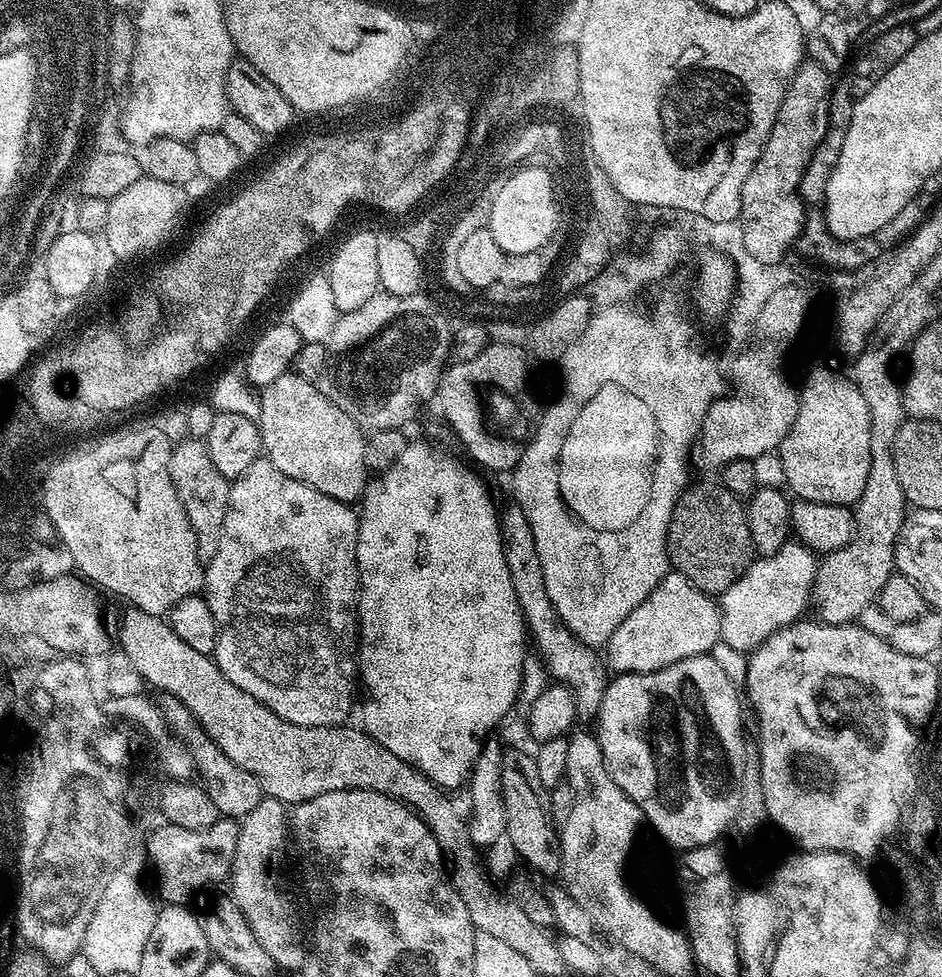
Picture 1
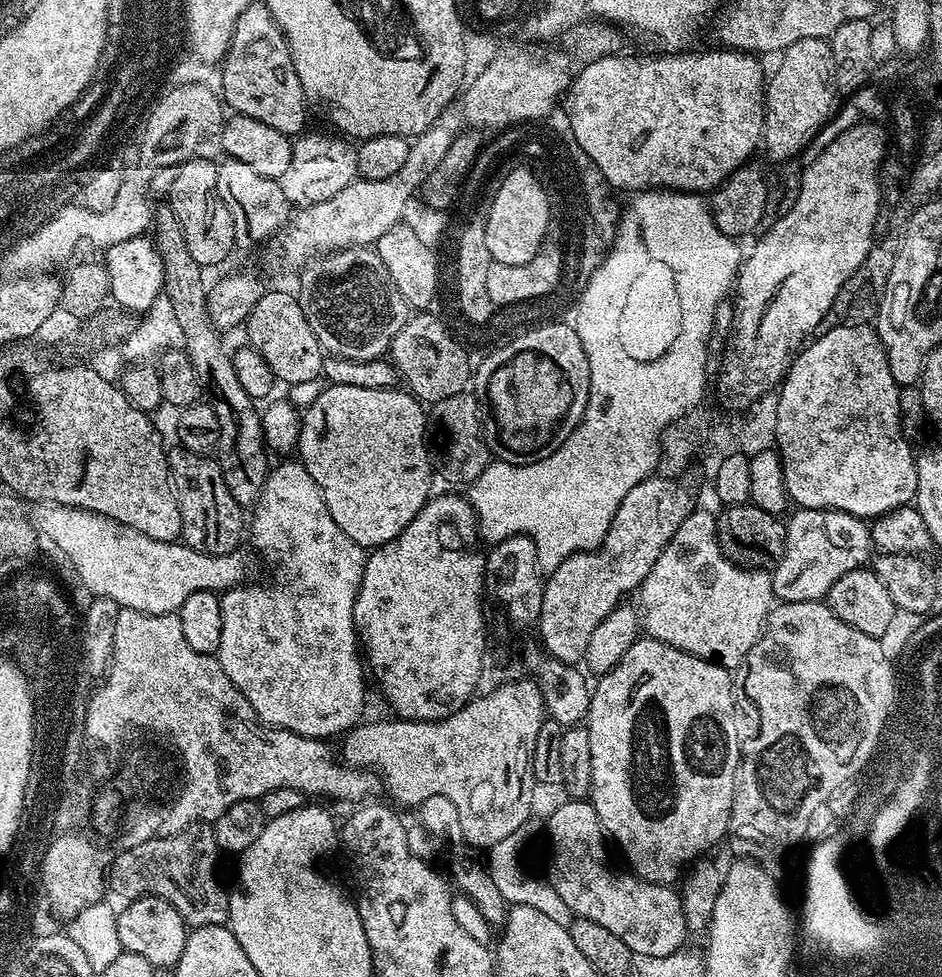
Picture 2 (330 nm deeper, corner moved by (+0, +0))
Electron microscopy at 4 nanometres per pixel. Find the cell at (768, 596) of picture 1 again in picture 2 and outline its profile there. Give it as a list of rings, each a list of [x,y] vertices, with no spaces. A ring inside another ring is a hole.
[[[800,508],[794,512],[786,520],[786,554],[770,572],[772,594],[780,602],[823,601],[842,574],[869,563],[874,552],[872,530],[861,517],[833,508]]]

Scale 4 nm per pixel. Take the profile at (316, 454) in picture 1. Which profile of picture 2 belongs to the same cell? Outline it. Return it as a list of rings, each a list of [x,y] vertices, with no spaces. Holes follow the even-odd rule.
[[[337,384],[321,387],[318,398],[314,398],[314,402],[303,409],[300,417],[299,463],[304,465],[310,478],[318,482],[322,490],[322,498],[326,498],[326,510],[330,510],[330,518],[334,518],[334,522],[338,522],[338,527],[346,534],[350,534],[350,538],[354,538],[354,542],[361,544],[365,550],[375,550],[398,538],[398,534],[402,534],[402,530],[406,530],[406,526],[414,522],[418,510],[422,510],[433,495],[432,464],[428,461],[428,440],[424,437],[424,411],[426,408],[421,401],[417,400],[411,392],[401,390],[399,387],[362,390],[362,386],[338,386]]]

